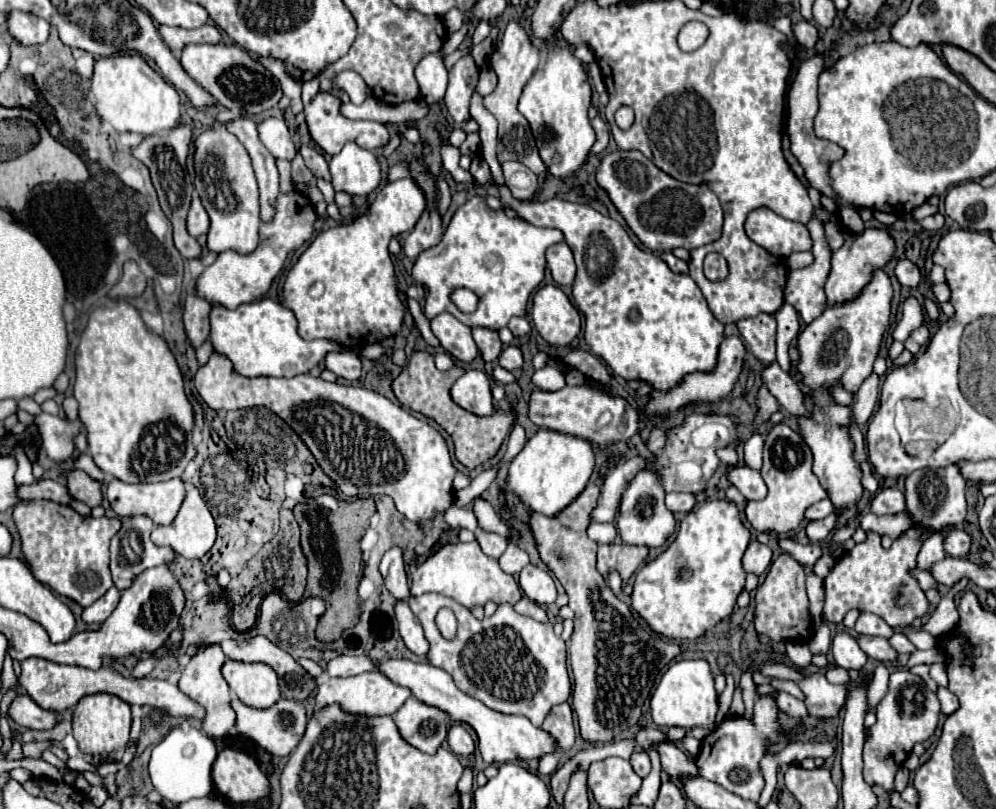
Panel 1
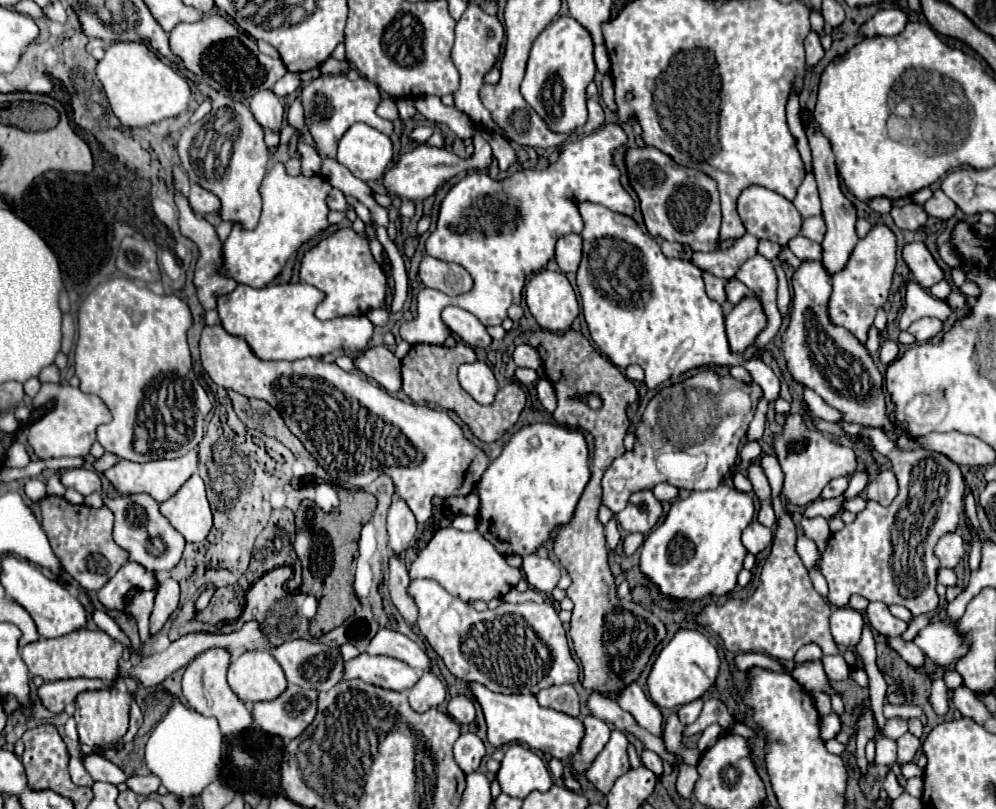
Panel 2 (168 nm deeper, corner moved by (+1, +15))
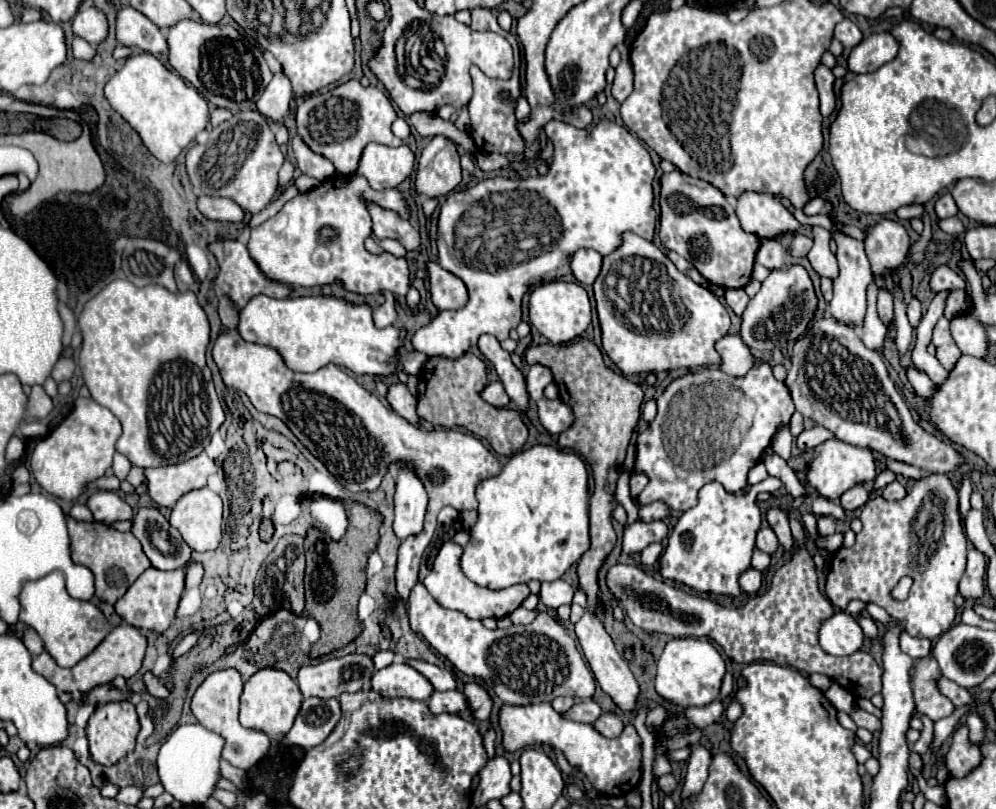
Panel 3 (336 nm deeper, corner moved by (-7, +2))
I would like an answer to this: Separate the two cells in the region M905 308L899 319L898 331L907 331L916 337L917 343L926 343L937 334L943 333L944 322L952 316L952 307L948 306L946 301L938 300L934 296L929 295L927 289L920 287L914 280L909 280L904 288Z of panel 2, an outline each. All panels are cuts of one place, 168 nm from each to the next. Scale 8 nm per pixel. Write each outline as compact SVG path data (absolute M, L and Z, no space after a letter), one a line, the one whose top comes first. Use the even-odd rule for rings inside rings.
M909 280L904 288L905 308L899 319L898 331L907 331L912 322L929 316L946 322L952 316L952 307L946 301L929 295L927 289L920 287L914 280Z
M925 316L912 322L907 332L916 337L917 343L926 343L937 334L943 333L944 322L933 317Z

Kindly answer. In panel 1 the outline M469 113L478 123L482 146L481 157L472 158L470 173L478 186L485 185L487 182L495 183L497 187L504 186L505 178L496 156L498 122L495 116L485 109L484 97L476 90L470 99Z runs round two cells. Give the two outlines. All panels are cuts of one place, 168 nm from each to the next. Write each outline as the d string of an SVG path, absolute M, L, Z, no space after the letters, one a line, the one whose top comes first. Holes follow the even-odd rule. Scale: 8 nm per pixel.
M476 90L470 99L469 113L471 118L478 123L478 134L481 138L482 154L481 157L489 165L494 183L498 186L504 186L505 178L501 164L496 156L498 122L495 116L484 107L484 97Z
M482 157L472 158L470 173L478 186L485 185L487 182L494 183L494 177L491 175L489 165Z

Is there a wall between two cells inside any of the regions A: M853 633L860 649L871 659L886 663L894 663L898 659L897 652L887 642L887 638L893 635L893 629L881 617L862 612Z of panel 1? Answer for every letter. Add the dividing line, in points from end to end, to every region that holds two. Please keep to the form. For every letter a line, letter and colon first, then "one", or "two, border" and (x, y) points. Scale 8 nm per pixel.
A: two, border (855, 634), (872, 634), (886, 638)

